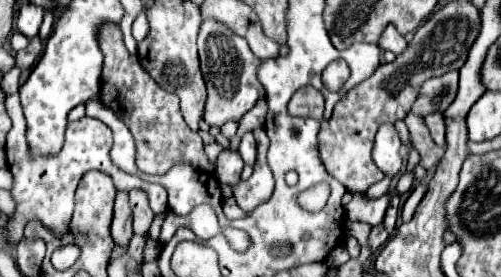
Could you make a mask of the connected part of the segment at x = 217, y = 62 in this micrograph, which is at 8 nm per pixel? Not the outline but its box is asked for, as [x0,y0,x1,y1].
[197,19,263,125]

